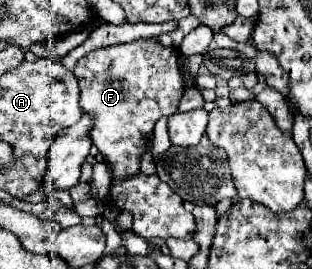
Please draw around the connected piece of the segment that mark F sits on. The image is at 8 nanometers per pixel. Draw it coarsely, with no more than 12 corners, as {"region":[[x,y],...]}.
{"region":[[138,39],[78,61],[114,181],[184,93],[178,49]]}

